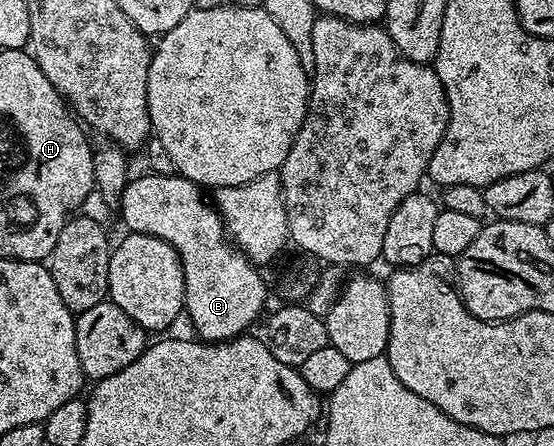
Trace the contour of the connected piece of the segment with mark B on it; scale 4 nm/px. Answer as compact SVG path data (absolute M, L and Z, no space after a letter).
M159 174L149 176L134 175L123 190L119 215L129 232L151 234L163 238L179 254L185 279L184 315L189 315L198 337L206 342L234 340L236 336L248 333L257 319L262 319L261 311L265 308L265 280L260 276L258 265L241 253L241 249L229 239L225 222L220 212L207 199L200 184L191 182L186 176Z

